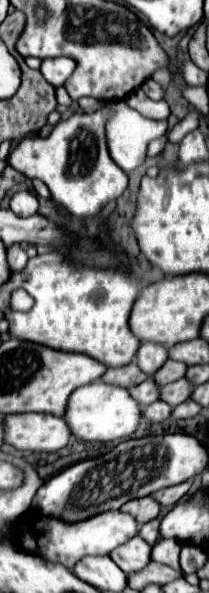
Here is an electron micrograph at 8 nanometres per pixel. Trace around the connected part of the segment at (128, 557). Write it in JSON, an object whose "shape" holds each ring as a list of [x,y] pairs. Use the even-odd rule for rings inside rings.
{"shape":[[[132,537],[128,539],[126,543],[122,543],[120,547],[116,547],[112,553],[110,553],[110,559],[126,573],[136,573],[140,569],[144,569],[144,565],[150,563],[150,551],[152,547],[140,537]]]}

